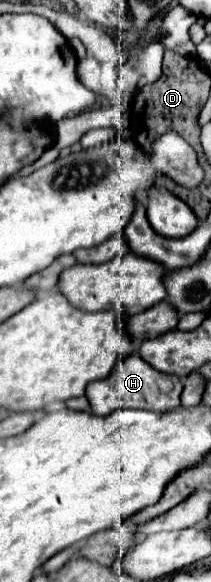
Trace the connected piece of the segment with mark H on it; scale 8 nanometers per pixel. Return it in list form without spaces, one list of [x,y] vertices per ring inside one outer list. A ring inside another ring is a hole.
[[[130,353],[124,357],[116,369],[100,381],[92,381],[86,387],[86,397],[90,401],[94,415],[108,415],[116,409],[130,407],[130,409],[148,409],[148,411],[172,411],[180,405],[180,393],[182,383],[176,375],[160,375],[160,371],[152,371],[144,359],[138,357],[138,353]]]

